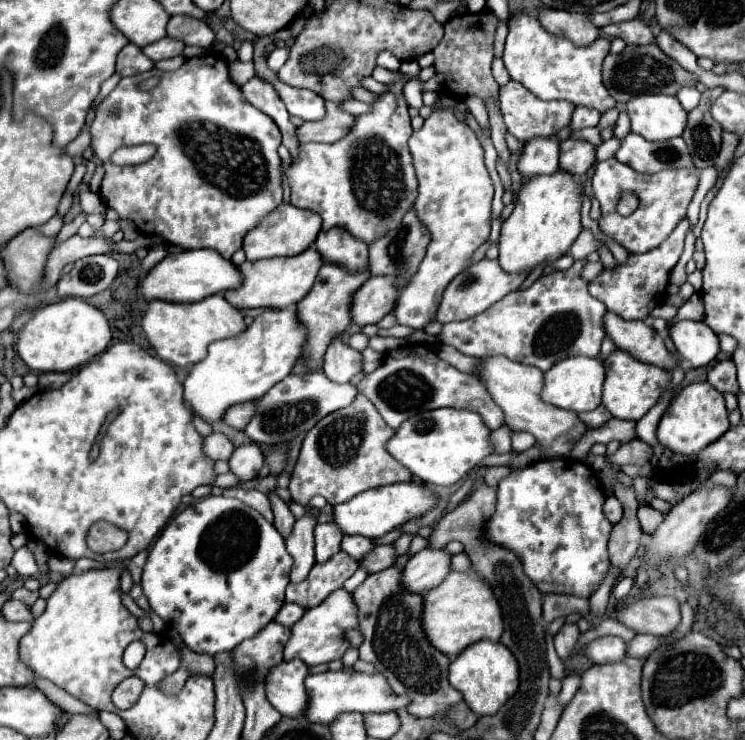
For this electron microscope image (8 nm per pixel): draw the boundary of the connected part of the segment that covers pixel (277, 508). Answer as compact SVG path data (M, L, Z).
M270 492L268 498L270 498L270 504L272 504L272 512L274 512L274 526L276 526L276 530L284 538L288 538L290 536L290 530L292 530L292 526L296 522L296 518L290 514L286 502L282 502L276 492Z

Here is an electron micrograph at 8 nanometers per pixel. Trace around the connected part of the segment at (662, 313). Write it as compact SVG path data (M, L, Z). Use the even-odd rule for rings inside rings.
M660 304L656 306L652 312L650 312L650 318L664 318L664 320L672 320L676 316L676 306L670 306L670 304Z

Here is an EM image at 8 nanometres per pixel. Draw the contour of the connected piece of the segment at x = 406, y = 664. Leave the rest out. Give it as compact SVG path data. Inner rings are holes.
M390 566L388 570L370 574L352 592L352 600L358 608L358 624L364 634L360 658L372 662L396 692L412 696L412 704L406 708L408 714L416 718L436 718L462 702L460 692L448 684L448 656L436 652L428 640L424 640L424 632L420 628L422 596L408 596L408 592L400 592L400 568Z

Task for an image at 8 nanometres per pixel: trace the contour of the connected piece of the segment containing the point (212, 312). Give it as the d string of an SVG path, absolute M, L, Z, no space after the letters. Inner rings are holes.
M222 294L208 296L194 304L176 304L164 300L150 300L146 302L146 312L142 318L142 330L156 350L156 354L168 362L182 368L192 368L202 358L206 358L208 344L224 338L232 338L244 330L244 316L238 308L234 308Z

